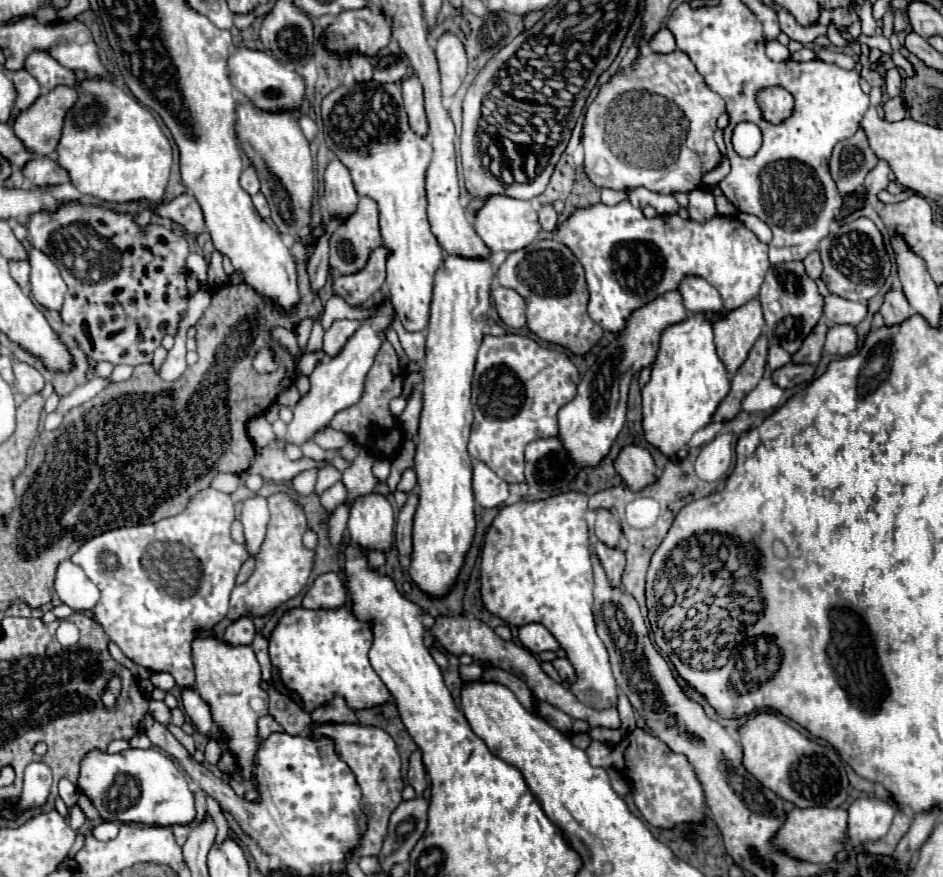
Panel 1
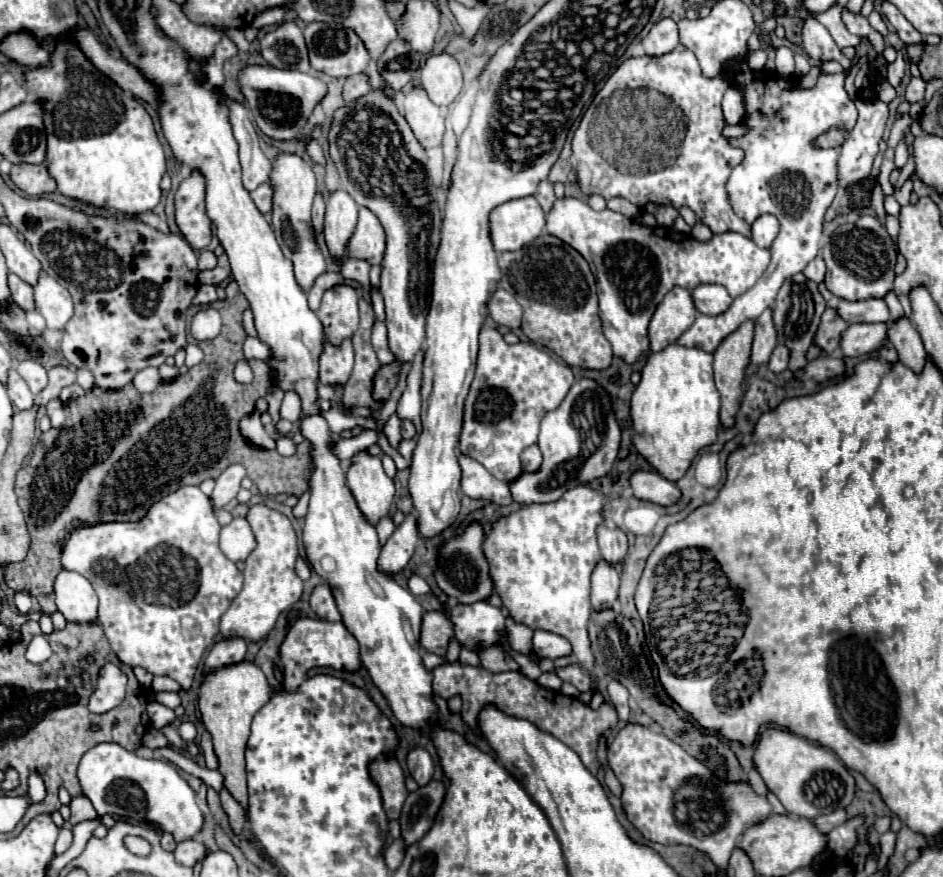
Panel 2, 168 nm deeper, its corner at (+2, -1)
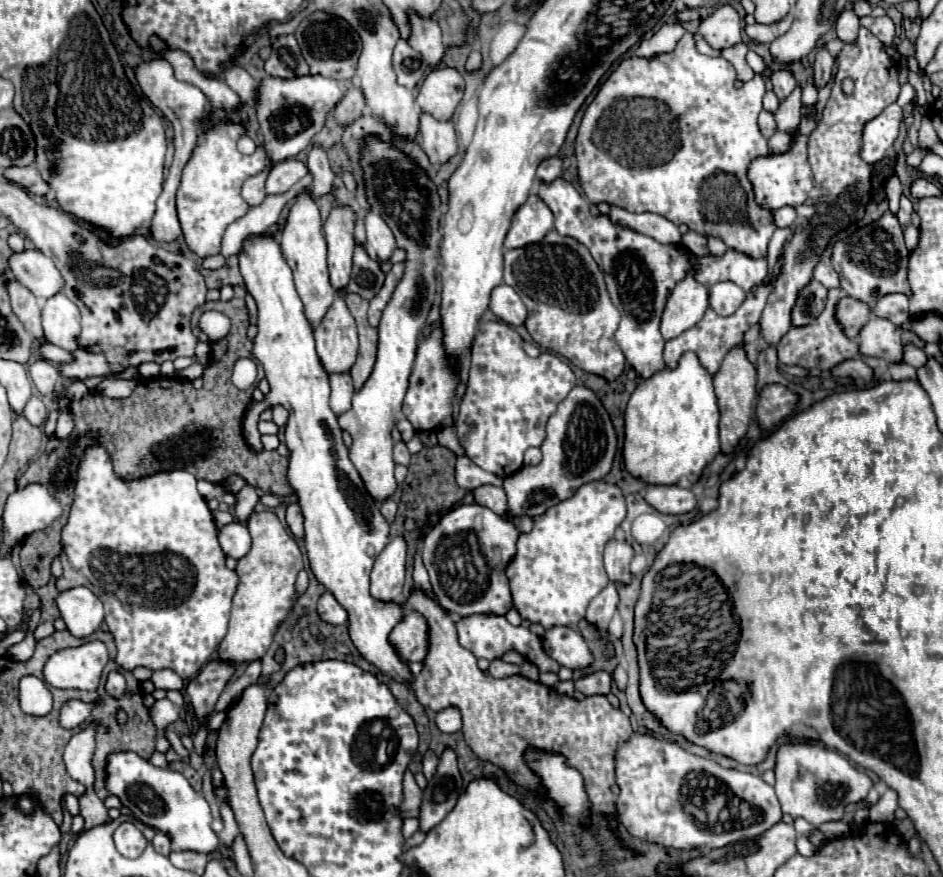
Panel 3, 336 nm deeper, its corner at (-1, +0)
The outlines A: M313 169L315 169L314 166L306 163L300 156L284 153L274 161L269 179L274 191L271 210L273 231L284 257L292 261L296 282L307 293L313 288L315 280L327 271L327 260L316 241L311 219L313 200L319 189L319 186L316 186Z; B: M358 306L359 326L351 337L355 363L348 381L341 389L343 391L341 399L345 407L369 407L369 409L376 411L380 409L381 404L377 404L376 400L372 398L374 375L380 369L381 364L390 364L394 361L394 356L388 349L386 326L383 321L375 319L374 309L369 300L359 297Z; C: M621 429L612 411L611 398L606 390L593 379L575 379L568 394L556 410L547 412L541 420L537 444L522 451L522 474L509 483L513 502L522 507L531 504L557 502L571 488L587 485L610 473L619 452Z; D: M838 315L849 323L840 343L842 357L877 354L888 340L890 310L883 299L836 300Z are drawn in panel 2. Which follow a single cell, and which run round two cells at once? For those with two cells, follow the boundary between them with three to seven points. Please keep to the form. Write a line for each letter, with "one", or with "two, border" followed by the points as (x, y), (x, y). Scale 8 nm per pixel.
A: one
B: two, border (374, 318), (370, 332), (370, 343), (377, 359), (381, 363)
C: two, border (537, 444), (542, 458), (538, 469), (536, 471), (523, 471)
D: two, border (888, 323), (884, 321), (854, 322), (849, 325)

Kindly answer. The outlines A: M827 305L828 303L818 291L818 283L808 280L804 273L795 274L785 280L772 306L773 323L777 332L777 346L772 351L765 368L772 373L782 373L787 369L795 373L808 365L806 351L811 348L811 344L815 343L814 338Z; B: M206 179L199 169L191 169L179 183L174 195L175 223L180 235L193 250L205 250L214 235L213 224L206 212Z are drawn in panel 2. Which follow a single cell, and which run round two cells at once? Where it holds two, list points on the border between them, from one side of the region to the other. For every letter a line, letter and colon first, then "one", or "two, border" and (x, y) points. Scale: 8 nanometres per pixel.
A: two, border (777, 343), (782, 343), (790, 352), (789, 368)
B: one

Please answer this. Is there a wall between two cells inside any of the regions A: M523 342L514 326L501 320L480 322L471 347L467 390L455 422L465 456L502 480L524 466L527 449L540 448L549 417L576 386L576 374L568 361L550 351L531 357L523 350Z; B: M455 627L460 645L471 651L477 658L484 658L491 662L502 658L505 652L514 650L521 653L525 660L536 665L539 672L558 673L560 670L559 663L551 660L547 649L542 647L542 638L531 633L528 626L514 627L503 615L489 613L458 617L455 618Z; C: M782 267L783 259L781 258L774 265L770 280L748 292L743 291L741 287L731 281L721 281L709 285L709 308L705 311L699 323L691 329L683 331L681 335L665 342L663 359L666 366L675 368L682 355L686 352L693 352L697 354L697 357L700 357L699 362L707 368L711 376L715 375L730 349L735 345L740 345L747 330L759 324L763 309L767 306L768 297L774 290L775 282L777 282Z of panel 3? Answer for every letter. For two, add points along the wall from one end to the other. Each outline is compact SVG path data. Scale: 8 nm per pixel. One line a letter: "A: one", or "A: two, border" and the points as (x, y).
A: one
B: one
C: two, border (746, 292), (738, 307), (730, 314), (721, 315), (712, 308), (709, 308)

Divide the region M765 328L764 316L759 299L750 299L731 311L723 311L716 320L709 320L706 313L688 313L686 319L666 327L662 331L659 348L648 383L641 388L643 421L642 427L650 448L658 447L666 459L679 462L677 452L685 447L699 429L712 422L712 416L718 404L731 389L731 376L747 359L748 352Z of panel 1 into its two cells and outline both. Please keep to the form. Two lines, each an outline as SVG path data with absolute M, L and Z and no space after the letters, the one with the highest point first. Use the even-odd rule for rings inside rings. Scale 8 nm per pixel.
M750 299L731 311L723 311L711 322L718 357L722 359L730 376L747 359L748 352L765 328L764 316L759 299Z
M688 313L683 321L666 327L650 379L641 388L645 439L650 448L658 447L673 462L679 462L676 453L694 433L712 422L718 404L731 389L731 376L716 352L711 322L706 313Z

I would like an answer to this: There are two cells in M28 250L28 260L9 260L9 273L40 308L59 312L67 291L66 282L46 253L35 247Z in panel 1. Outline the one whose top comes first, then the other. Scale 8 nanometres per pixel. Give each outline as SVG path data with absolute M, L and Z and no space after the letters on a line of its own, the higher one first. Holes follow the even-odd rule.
M28 247L28 250L28 262L31 268L28 293L40 308L59 312L67 291L66 282L46 253L35 247Z
M9 260L9 273L11 273L14 282L25 292L29 292L30 264L28 260Z

